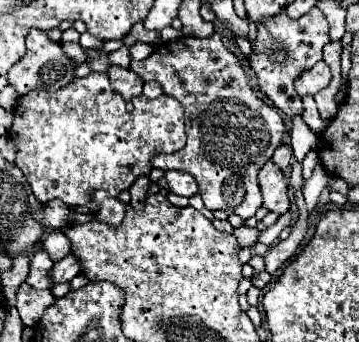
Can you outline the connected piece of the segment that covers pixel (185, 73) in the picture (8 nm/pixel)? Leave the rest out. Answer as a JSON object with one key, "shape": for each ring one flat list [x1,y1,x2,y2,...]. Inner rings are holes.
{"shape":[[212,33,206,39,180,37,162,43,150,57,132,61,128,71,136,73,142,81,158,81,164,93,180,101,186,109,188,143,176,153,154,155,150,159,152,167,190,173,210,211,222,209,242,219,254,217,262,205,256,175,282,143,286,125,276,107,268,105,252,85,242,61,222,45,220,35]]}

